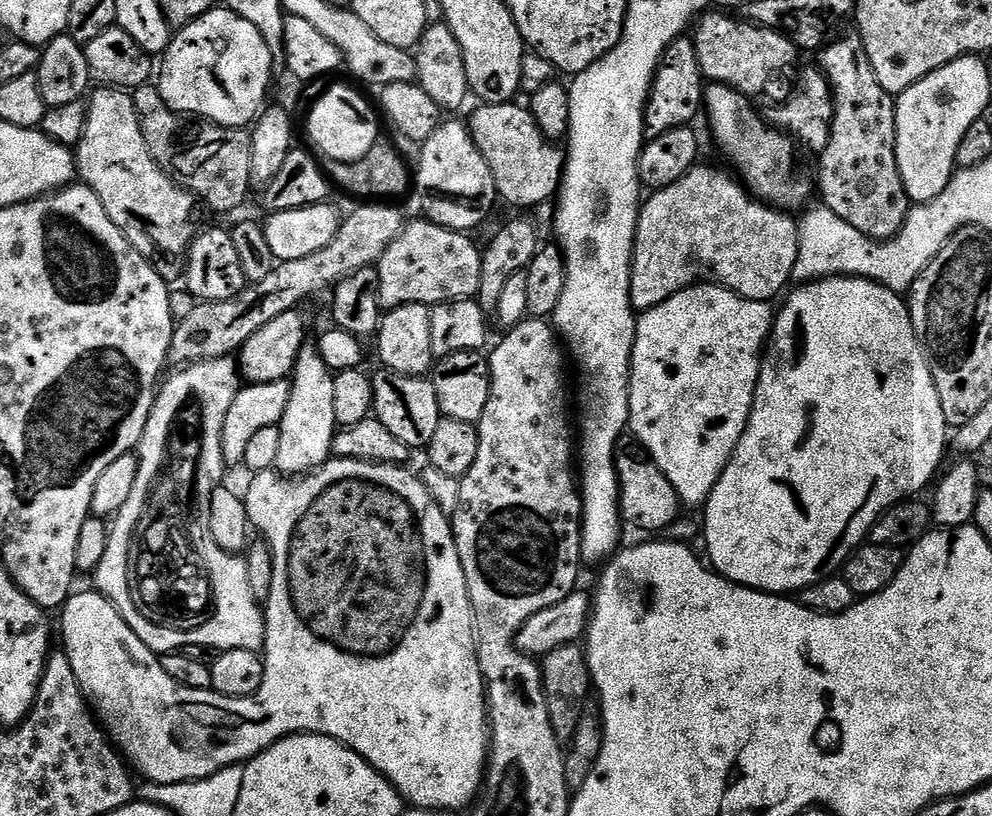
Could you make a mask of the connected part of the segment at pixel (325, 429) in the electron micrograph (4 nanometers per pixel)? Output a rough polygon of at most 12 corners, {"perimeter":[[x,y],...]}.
{"perimeter":[[319,347],[300,351],[278,425],[276,468],[315,472],[338,431],[335,375]]}

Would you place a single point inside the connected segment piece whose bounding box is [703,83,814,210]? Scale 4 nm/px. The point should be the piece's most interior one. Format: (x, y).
(766, 159)

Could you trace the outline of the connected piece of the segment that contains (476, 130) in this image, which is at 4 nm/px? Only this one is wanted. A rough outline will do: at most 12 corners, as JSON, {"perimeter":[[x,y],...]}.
{"perimeter":[[520,102],[467,117],[497,197],[557,195],[566,152]]}

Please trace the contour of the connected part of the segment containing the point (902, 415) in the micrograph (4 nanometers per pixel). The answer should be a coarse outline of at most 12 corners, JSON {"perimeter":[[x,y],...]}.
{"perimeter":[[793,287],[702,506],[798,594],[933,483],[950,425],[901,293]]}

